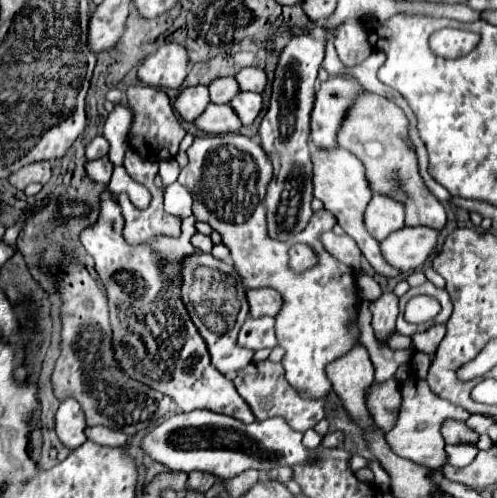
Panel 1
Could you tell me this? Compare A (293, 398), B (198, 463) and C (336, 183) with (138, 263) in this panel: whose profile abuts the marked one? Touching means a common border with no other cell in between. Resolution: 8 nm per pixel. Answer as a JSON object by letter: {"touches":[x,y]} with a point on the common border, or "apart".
{"A":{"touches":[242,398]},"B":{"touches":[232,416]},"C":"apart"}

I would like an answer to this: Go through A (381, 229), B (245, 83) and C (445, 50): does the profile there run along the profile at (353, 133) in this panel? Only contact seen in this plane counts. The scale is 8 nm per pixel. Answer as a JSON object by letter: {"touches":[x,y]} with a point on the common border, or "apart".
{"A":{"touches":[396,200]},"B":"apart","C":"apart"}

